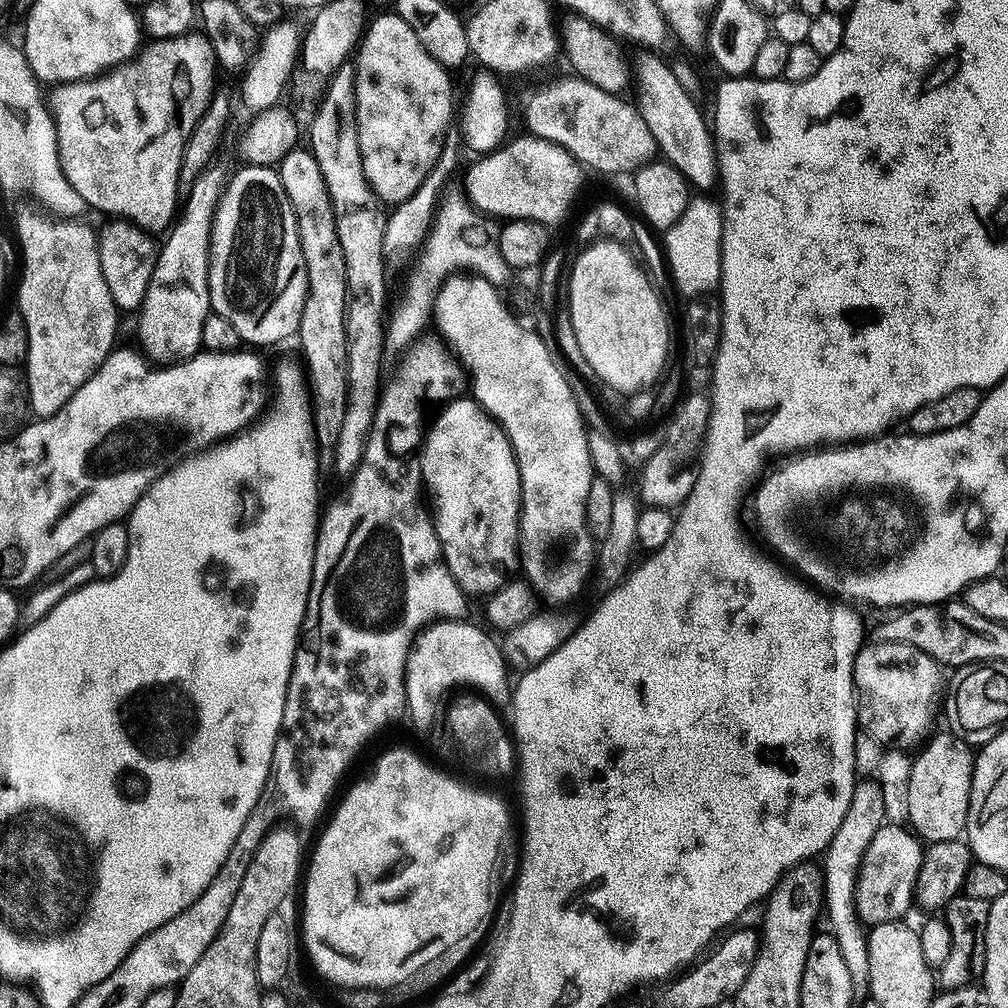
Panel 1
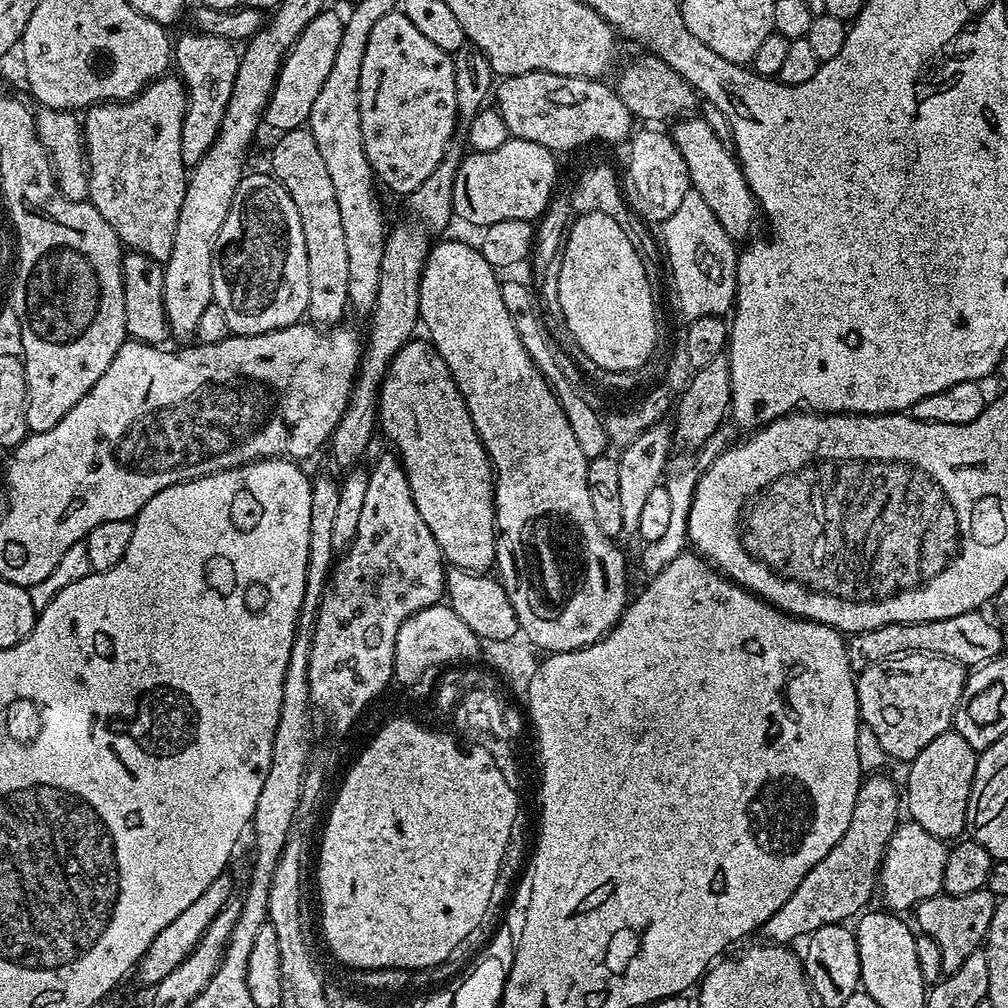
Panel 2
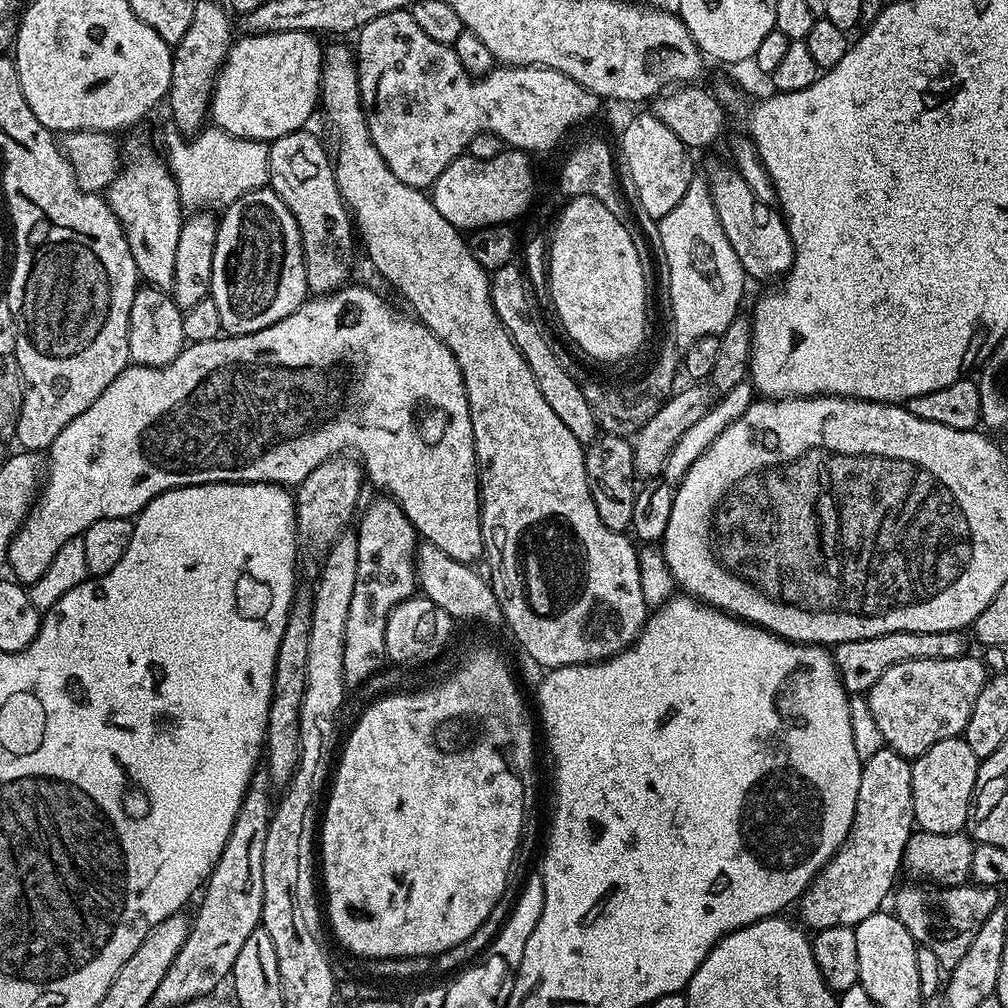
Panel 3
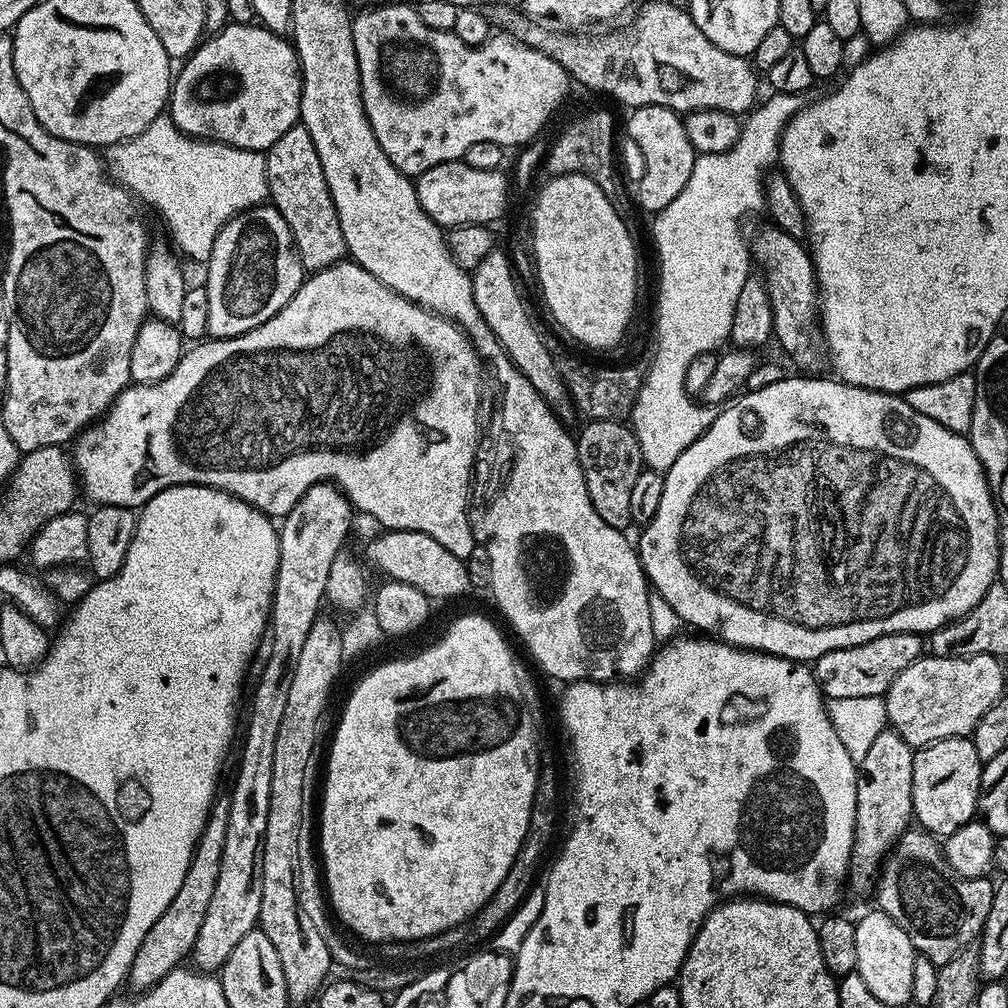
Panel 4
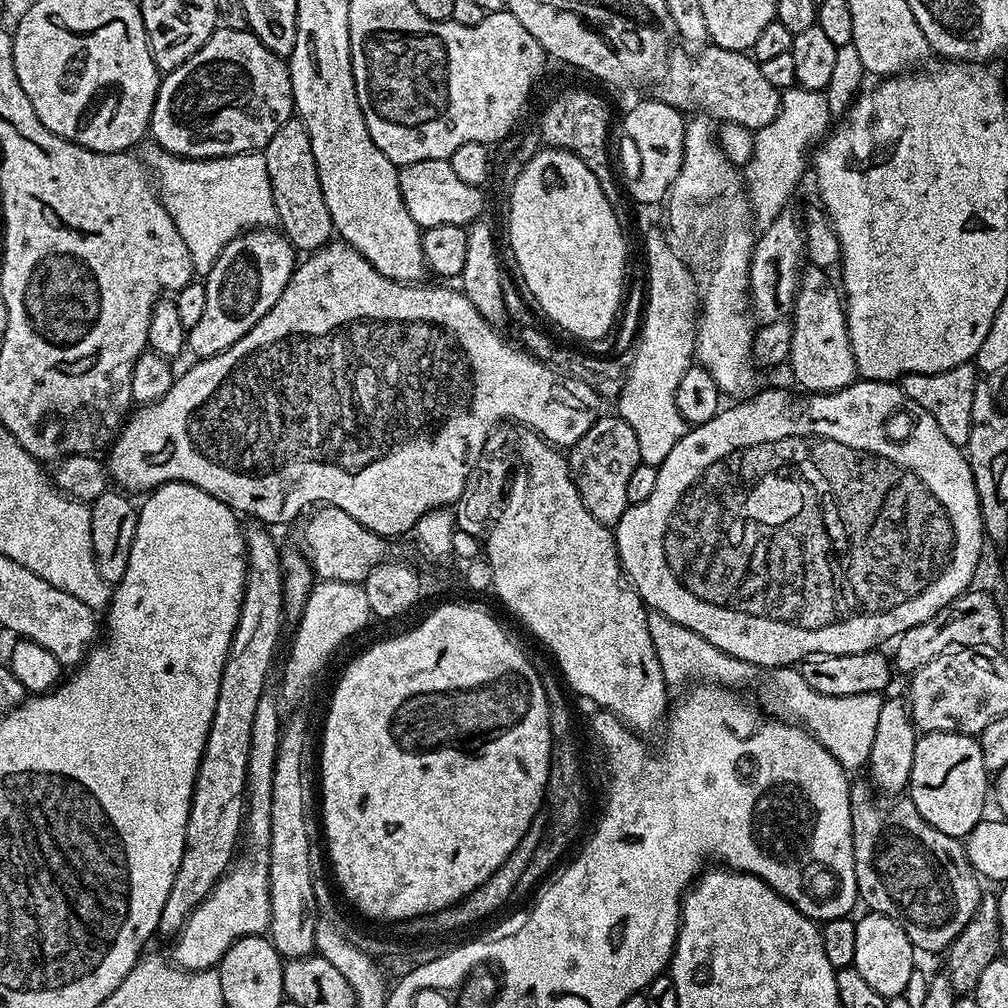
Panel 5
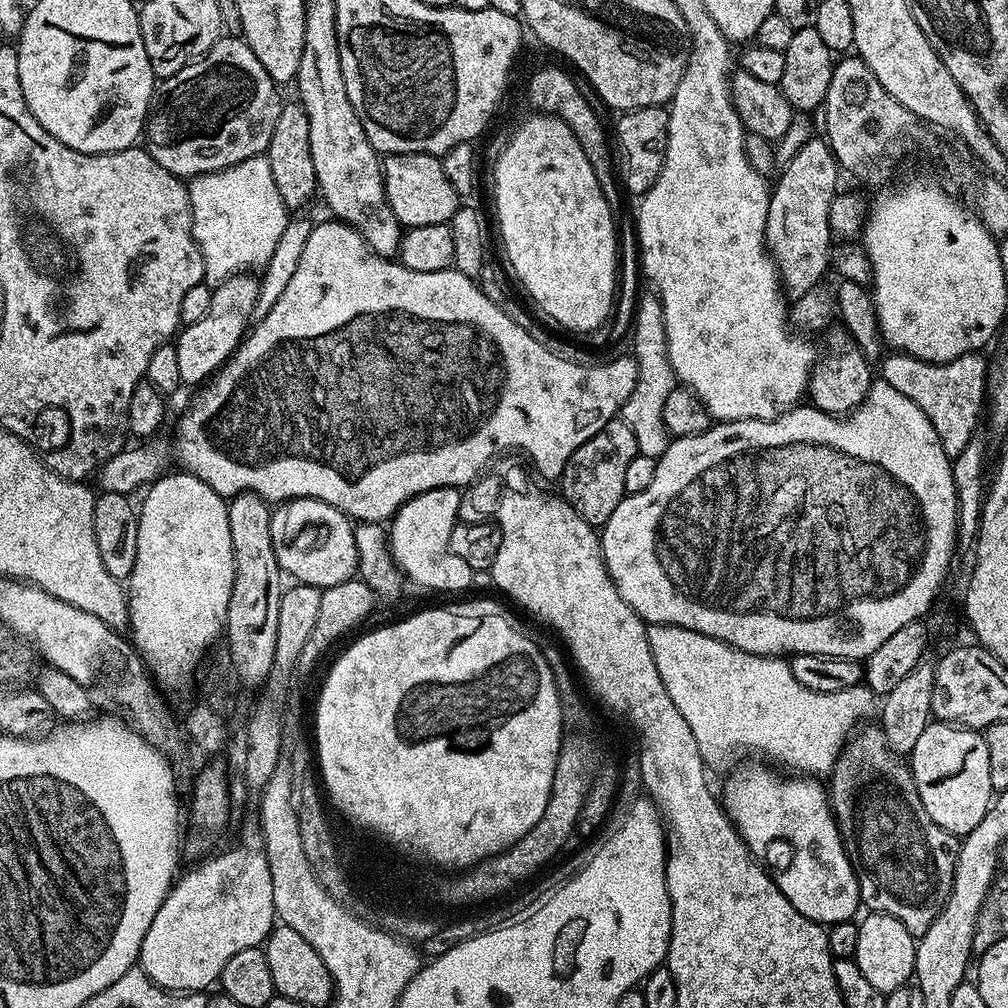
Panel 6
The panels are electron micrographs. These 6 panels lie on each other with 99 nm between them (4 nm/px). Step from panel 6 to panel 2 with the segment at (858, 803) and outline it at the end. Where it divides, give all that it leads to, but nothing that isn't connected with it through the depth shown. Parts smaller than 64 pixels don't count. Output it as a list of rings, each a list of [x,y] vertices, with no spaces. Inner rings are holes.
[[[987,890],[968,893],[965,896],[939,894],[924,899],[914,908],[915,927],[938,944],[941,951],[941,970],[944,976],[953,976],[958,968],[975,952],[981,951],[987,941],[990,922],[994,918],[997,897]]]

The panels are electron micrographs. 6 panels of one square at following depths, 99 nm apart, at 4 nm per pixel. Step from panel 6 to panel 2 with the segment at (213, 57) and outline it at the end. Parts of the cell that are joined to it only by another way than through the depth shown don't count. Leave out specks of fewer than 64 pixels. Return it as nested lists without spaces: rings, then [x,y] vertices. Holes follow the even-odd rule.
[[[325,10],[320,12],[306,30],[294,42],[280,72],[276,75],[276,84],[272,88],[272,96],[264,109],[263,123],[272,128],[280,128],[281,133],[298,128],[308,123],[308,115],[314,106],[314,98],[318,98],[318,90],[322,90],[322,82],[326,82],[326,74],[330,74],[330,66],[334,66],[334,54],[338,54],[338,42],[342,42],[344,20],[336,12]]]

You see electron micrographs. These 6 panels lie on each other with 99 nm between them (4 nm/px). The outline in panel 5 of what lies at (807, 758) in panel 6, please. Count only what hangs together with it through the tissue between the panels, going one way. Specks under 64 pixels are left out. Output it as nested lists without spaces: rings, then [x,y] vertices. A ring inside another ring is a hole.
[[[649,611],[648,625],[650,626],[650,638],[654,642],[654,650],[658,654],[658,662],[662,666],[662,674],[668,685],[711,682],[725,688],[735,689],[736,684],[747,682],[748,672],[750,672],[749,665],[743,660],[718,650],[718,646],[706,642],[702,634],[694,634],[694,630],[686,630],[686,626],[678,626],[678,622],[666,618],[660,612]],[[795,667],[774,668],[767,673],[768,700],[777,717],[791,718],[806,729],[815,740],[846,770],[863,769],[870,758],[870,746],[874,746],[874,733],[878,727],[878,714],[882,711],[885,697],[879,692],[870,694],[846,694],[831,696],[810,690]]]

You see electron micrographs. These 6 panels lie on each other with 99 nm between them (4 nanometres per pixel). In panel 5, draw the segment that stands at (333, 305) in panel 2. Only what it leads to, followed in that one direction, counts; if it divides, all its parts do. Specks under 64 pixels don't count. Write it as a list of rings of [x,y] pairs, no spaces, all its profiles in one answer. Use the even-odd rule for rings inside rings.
[[[298,118],[287,120],[262,151],[270,174],[276,218],[284,236],[300,254],[325,248],[333,239],[334,229],[330,210],[326,210],[326,198],[322,198],[322,182],[318,178],[318,166],[314,162],[314,150],[306,126]]]

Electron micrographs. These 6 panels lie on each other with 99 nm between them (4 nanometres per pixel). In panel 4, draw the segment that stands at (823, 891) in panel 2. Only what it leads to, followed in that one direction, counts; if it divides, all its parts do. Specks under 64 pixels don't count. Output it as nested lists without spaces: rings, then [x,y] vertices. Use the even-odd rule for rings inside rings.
[[[892,727],[878,734],[856,773],[856,822],[848,884],[856,892],[868,893],[875,887],[879,871],[888,852],[900,835],[913,823],[912,783],[914,782],[914,750]]]

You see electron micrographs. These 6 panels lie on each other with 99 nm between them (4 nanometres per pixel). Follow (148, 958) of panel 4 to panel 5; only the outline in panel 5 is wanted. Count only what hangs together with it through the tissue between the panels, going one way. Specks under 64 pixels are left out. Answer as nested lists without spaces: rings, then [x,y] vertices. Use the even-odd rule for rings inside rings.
[[[252,522],[243,529],[244,547],[248,549],[248,577],[244,583],[244,597],[238,614],[238,626],[234,630],[232,645],[226,658],[222,686],[218,688],[218,706],[214,708],[214,722],[210,726],[208,741],[200,759],[200,769],[192,791],[190,818],[186,822],[186,842],[182,850],[182,862],[174,874],[174,886],[166,894],[166,906],[158,918],[157,933],[162,937],[175,937],[193,910],[214,890],[218,881],[228,873],[242,840],[242,829],[246,819],[246,793],[248,790],[248,763],[250,762],[250,729],[254,726],[254,710],[258,710],[258,698],[269,687],[268,671],[280,644],[280,631],[286,624],[283,604],[282,548],[276,545],[269,529],[259,522]]]

